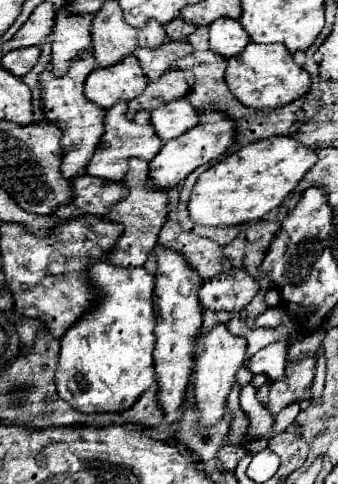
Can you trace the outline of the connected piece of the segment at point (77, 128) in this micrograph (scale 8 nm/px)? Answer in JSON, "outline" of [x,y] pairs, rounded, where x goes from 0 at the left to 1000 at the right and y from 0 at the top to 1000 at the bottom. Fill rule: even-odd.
{"outline":[[[257,101],[257,110],[234,110],[234,118],[222,118],[222,126],[210,126],[204,134],[204,151],[192,151],[186,159],[163,159],[163,151],[151,147],[151,130],[133,138],[127,151],[115,151],[115,180],[121,180],[121,200],[127,200],[127,233],[133,242],[175,258],[175,267],[186,271],[186,341],[180,341],[180,357],[186,366],[210,370],[228,357],[251,353],[251,341],[269,333],[275,312],[293,295],[293,283],[305,279],[305,242],[311,229],[293,225],[293,217],[281,217],[275,209],[263,209],[246,192],[246,171],[251,159],[269,151],[269,143],[281,143],[281,122],[275,122],[275,105]]]}

